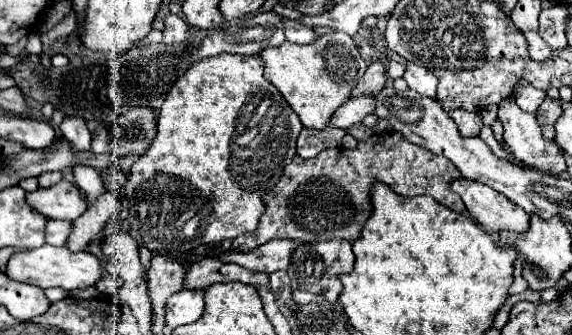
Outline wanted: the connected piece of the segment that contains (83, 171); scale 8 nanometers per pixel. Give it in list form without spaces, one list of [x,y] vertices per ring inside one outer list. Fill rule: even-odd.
[[[75,165],[73,175],[75,175],[75,185],[81,187],[81,191],[85,191],[87,207],[91,207],[99,199],[101,191],[105,191],[101,173],[93,167],[87,167],[87,165]]]

